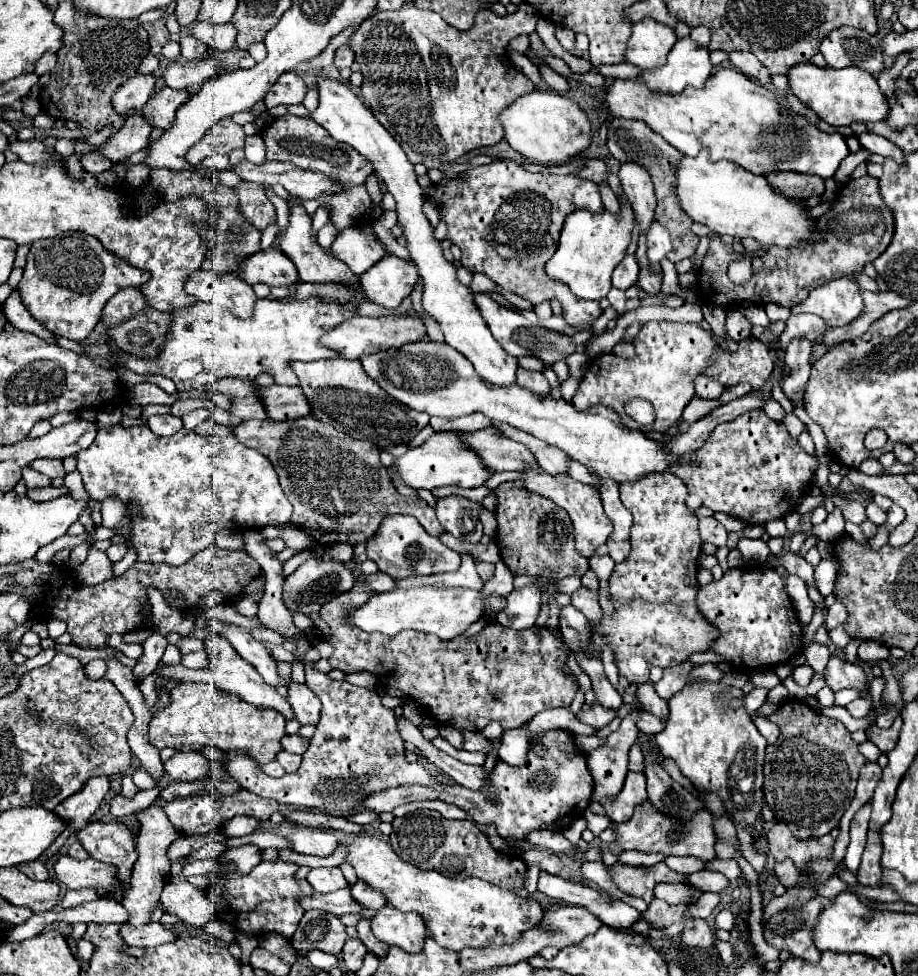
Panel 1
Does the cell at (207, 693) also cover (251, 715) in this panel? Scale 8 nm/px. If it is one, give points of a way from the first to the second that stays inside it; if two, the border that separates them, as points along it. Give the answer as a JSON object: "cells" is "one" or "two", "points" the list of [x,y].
{"cells":"one","points":[[229,702]]}

